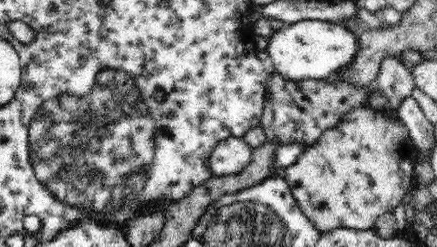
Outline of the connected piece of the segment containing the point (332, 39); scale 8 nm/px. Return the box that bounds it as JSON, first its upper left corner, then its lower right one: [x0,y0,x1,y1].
[264,20,358,79]

